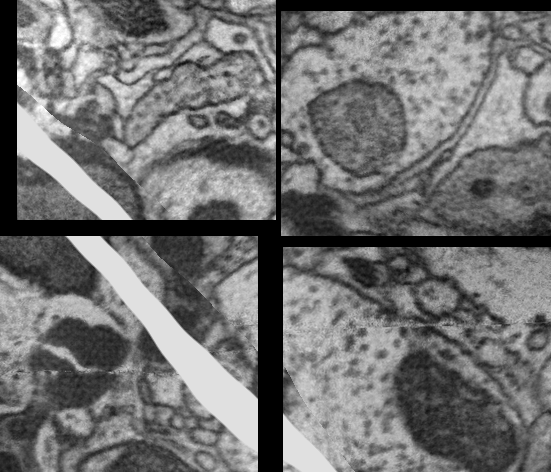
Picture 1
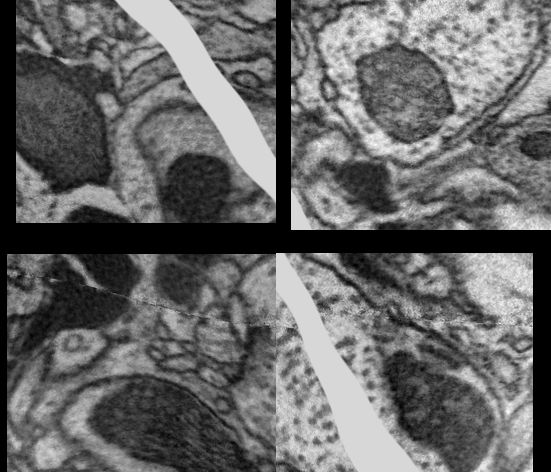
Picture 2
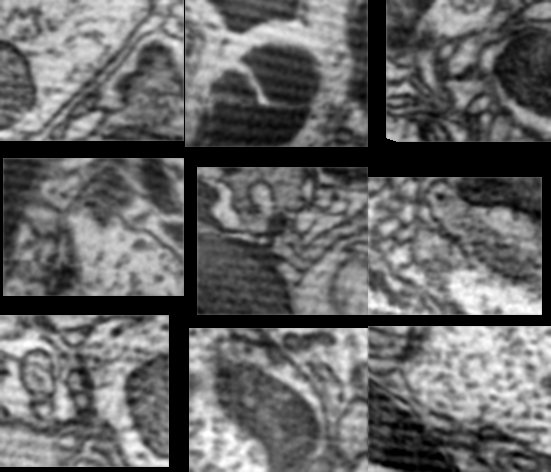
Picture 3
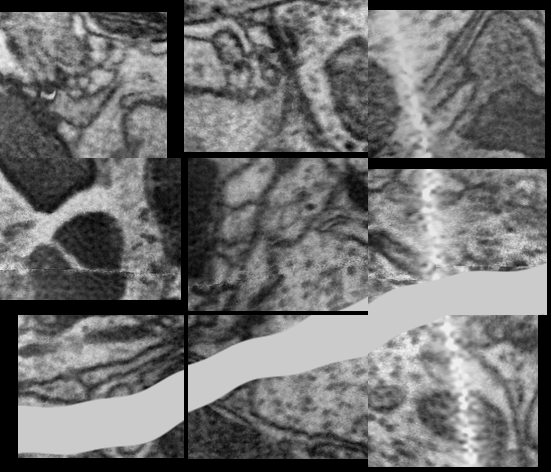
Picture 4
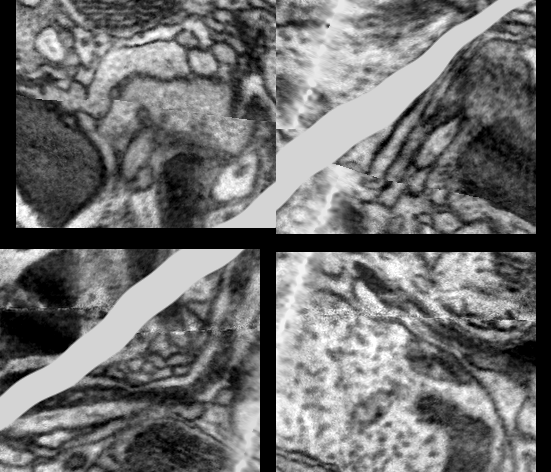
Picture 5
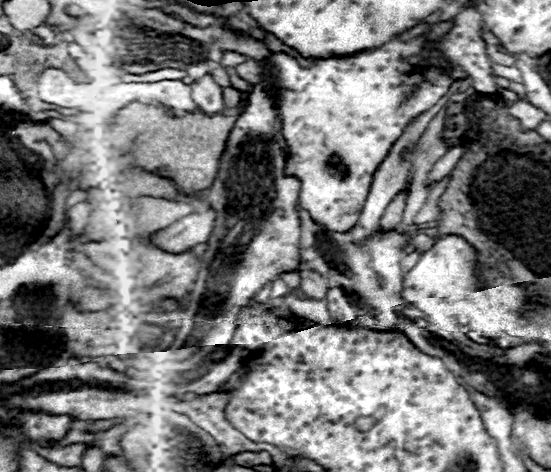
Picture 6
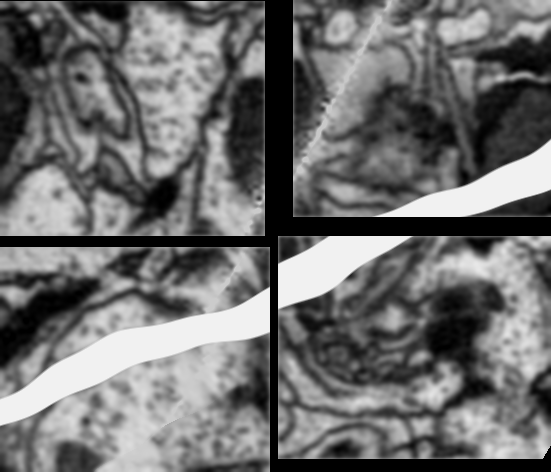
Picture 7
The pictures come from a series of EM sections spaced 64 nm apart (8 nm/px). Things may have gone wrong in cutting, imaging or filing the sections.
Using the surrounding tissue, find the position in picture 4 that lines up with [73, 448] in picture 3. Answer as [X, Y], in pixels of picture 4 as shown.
[274, 128]

